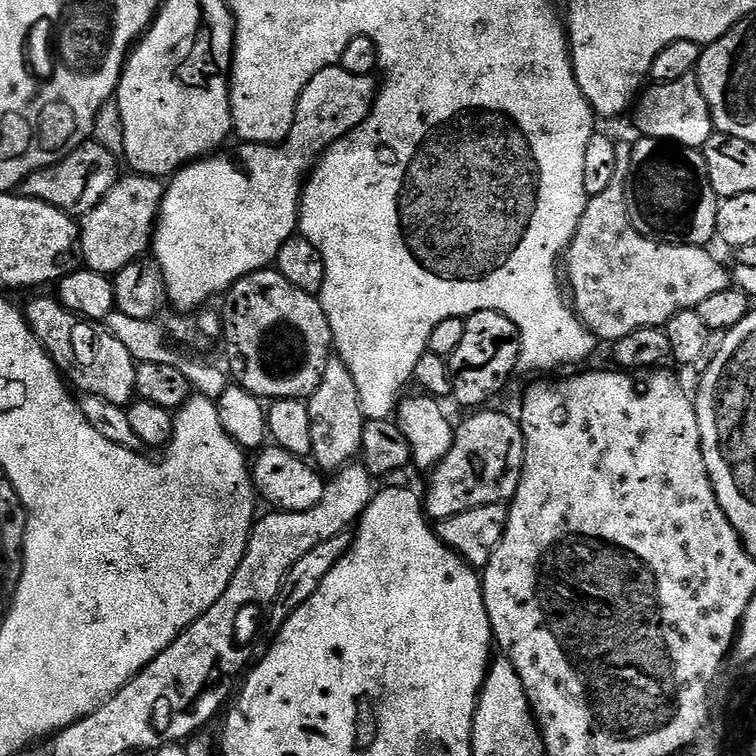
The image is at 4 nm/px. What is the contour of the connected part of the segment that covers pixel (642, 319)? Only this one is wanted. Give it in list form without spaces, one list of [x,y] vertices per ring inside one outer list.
[[[617,143],[618,170],[602,194],[589,199],[578,222],[578,230],[568,244],[563,267],[568,267],[572,287],[570,304],[597,341],[615,342],[643,328],[663,328],[674,314],[699,309],[706,298],[722,294],[730,286],[730,272],[708,253],[707,247],[665,244],[634,230],[624,203],[632,144]]]

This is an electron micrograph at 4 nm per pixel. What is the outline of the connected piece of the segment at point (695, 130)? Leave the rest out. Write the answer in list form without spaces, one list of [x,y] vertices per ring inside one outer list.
[[[695,75],[678,79],[677,82],[651,85],[637,99],[633,114],[634,124],[640,132],[638,134],[645,139],[654,139],[700,150],[714,134],[712,115],[709,113],[708,103]]]

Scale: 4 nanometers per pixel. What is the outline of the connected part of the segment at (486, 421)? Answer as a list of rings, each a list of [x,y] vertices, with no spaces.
[[[476,410],[471,413],[469,420],[464,420],[455,429],[452,437],[452,445],[446,454],[446,458],[442,458],[442,462],[437,468],[431,469],[428,480],[428,493],[423,493],[422,507],[433,521],[439,522],[450,518],[454,514],[462,514],[466,510],[474,510],[478,506],[490,506],[491,504],[502,504],[511,501],[512,495],[518,490],[518,482],[522,478],[522,466],[524,465],[524,435],[520,429],[519,423],[515,419],[512,420],[504,412],[484,412],[488,410]]]

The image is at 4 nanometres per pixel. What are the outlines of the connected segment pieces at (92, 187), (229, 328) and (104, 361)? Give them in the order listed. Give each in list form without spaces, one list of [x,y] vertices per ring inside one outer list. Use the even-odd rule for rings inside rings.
[[[95,142],[79,144],[69,156],[62,157],[58,163],[31,172],[22,185],[23,195],[46,202],[62,210],[73,218],[83,218],[87,212],[94,210],[106,194],[116,185],[122,175],[122,169],[116,165],[117,153],[106,150],[106,146]]]
[[[265,270],[243,276],[236,285],[228,289],[223,300],[222,345],[224,344],[224,352],[228,355],[226,368],[231,379],[264,402],[304,400],[312,396],[322,382],[326,362],[334,356],[330,322],[319,299],[306,294],[306,290],[298,290],[298,286],[290,286],[290,282],[286,282],[280,272]]]
[[[54,298],[30,301],[26,307],[26,319],[32,333],[39,338],[40,345],[55,362],[61,377],[77,393],[97,396],[119,406],[133,403],[136,396],[134,374],[137,363],[118,338],[110,335],[107,329],[97,326],[91,320],[79,319],[73,312],[67,312]]]

